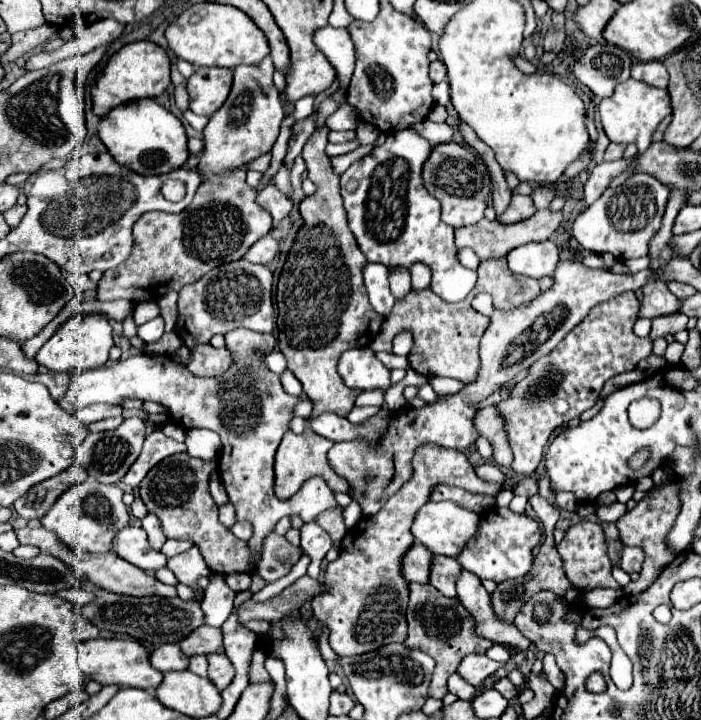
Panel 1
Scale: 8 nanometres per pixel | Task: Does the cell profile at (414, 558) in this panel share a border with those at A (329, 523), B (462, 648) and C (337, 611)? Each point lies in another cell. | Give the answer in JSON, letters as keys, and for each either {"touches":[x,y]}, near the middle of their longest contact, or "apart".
{"A":"apart","B":{"touches":[419,583]},"C":{"touches":[402,564]}}

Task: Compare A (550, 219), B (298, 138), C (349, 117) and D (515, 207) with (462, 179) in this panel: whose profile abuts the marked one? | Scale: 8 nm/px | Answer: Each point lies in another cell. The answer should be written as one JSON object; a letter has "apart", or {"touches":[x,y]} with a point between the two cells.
{"A":{"touches":[469,225]},"B":"apart","C":"apart","D":"apart"}

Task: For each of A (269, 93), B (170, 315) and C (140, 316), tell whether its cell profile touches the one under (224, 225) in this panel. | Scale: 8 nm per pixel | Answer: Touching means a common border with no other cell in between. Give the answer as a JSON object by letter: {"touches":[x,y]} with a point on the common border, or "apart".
{"A":{"touches":[222,172]},"B":{"touches":[168,291]},"C":{"touches":[146,299]}}

